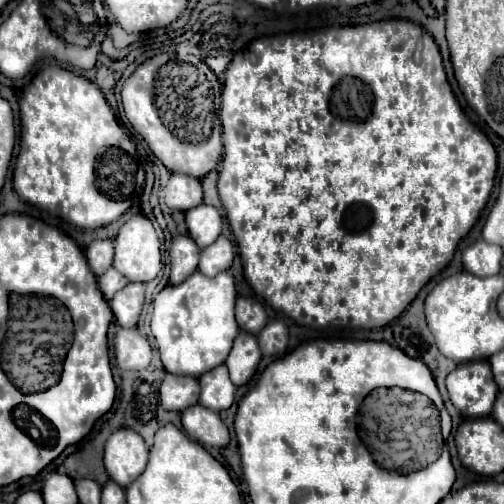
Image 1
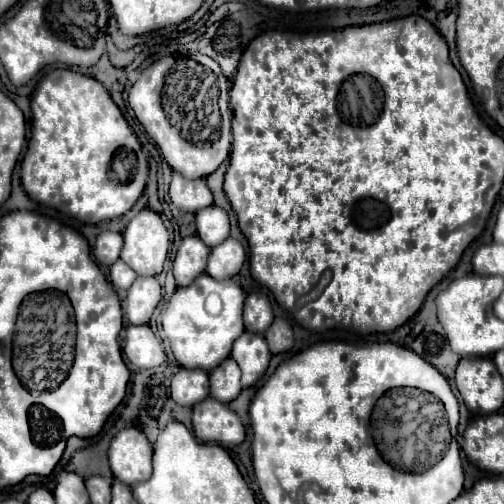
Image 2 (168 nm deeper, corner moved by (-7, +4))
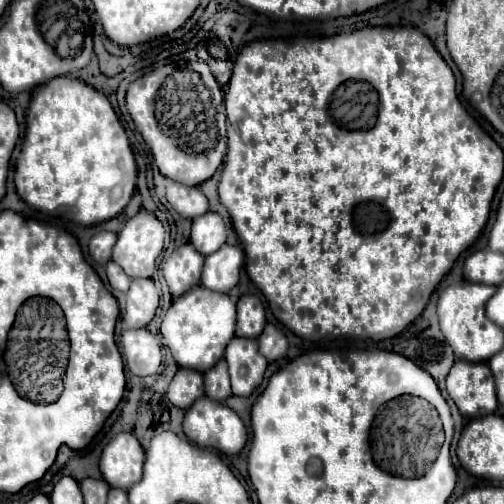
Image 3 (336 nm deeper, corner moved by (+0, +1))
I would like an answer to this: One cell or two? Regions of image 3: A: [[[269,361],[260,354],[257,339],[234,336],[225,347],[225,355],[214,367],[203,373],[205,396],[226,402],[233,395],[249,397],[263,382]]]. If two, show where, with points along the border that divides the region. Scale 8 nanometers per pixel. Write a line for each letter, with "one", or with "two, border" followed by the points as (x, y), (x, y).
A: two, border (224, 357), (228, 368), (232, 393)

